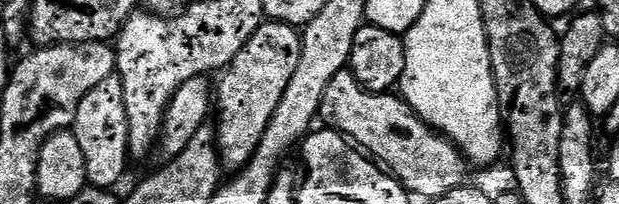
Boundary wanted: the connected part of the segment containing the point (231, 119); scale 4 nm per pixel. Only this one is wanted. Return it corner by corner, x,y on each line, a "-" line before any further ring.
266,21
219,76
220,87
218,83
214,91
214,119
217,119
214,130
216,150
220,152
220,165
225,172
241,171
250,157
254,157
262,133
266,133
274,109
278,109
278,101
282,101
282,93
286,85
290,85
290,77
294,77
301,57
301,32
289,23

